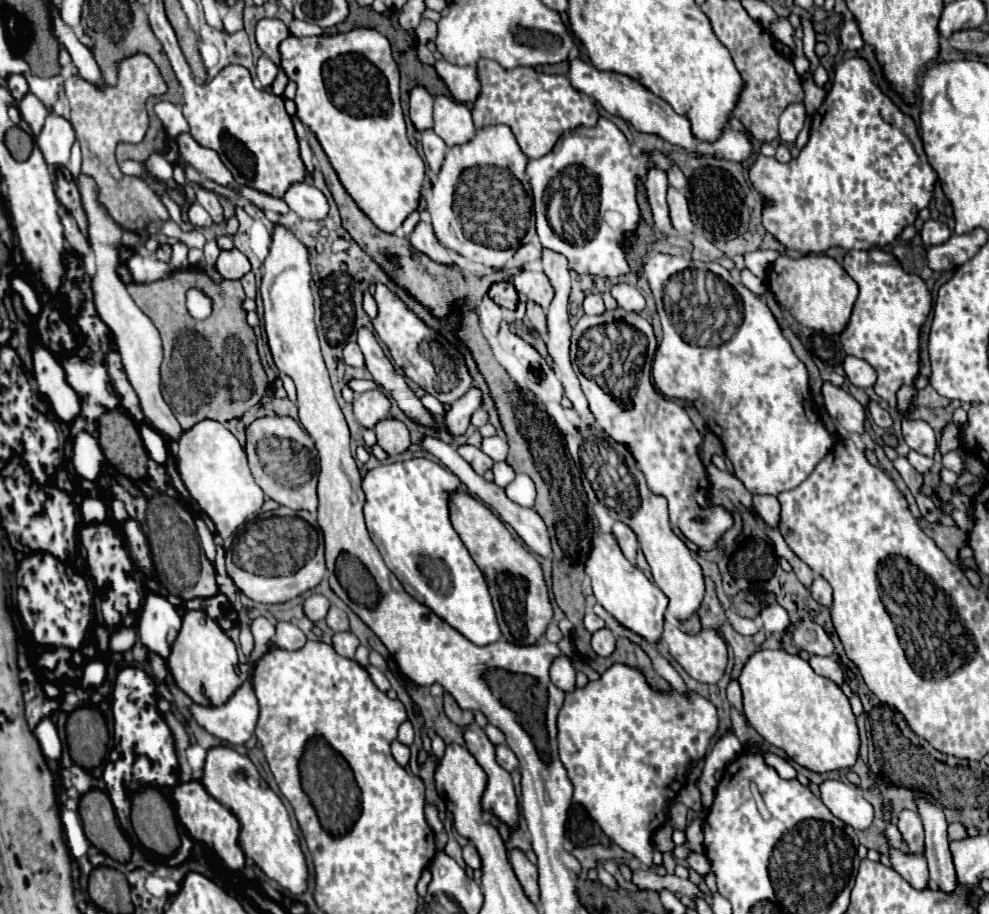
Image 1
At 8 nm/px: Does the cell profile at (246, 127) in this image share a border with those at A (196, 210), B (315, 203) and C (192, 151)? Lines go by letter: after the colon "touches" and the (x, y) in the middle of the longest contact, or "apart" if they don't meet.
A: apart
B: touches (292, 185)
C: touches (215, 152)

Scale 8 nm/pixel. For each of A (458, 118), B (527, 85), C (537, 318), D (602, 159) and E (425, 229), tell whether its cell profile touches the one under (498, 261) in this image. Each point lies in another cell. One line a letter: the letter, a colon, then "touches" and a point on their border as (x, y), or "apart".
A: touches (464, 142)
B: touches (512, 133)
C: apart
D: touches (526, 173)
E: touches (438, 240)

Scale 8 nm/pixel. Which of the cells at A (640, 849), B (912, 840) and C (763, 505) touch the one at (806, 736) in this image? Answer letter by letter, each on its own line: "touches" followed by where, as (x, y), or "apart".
A: apart
B: apart
C: apart

